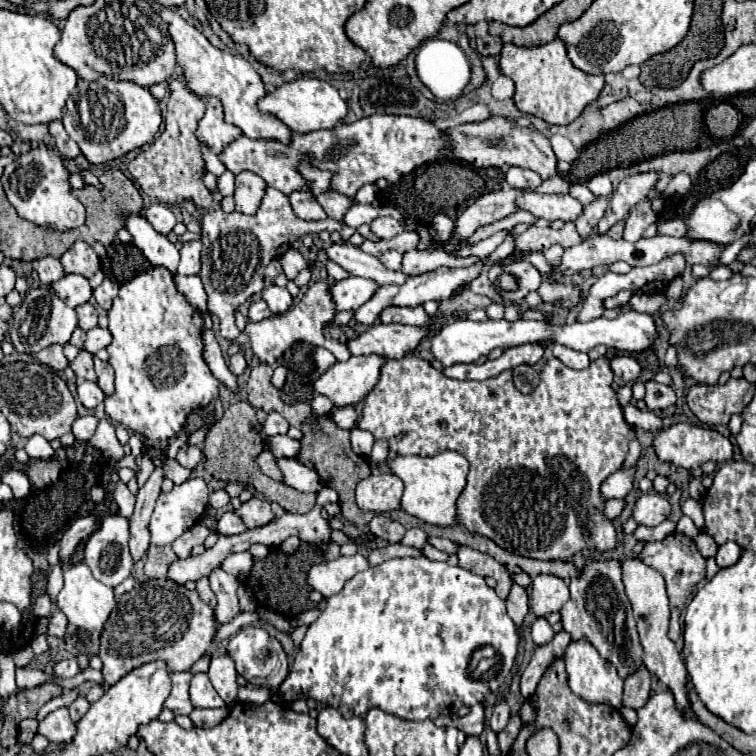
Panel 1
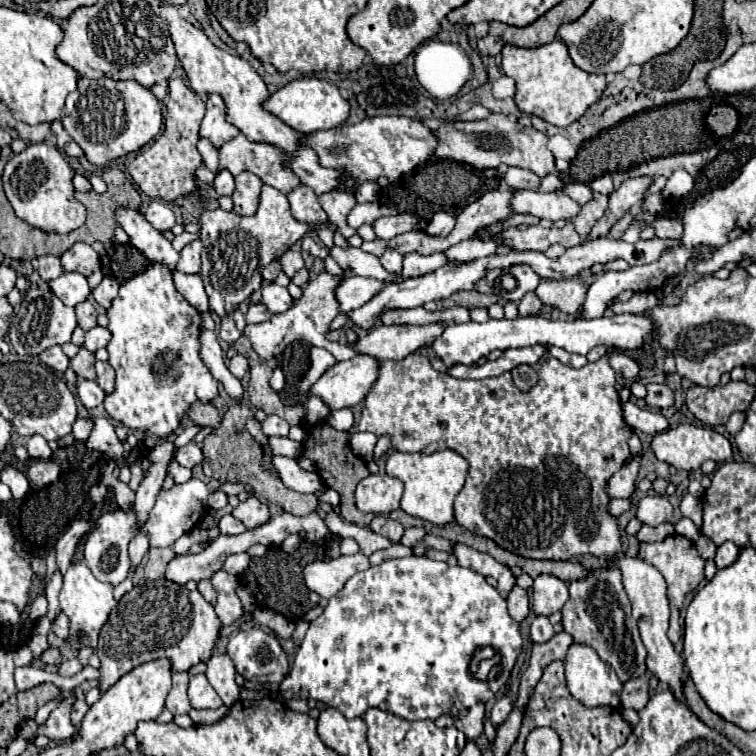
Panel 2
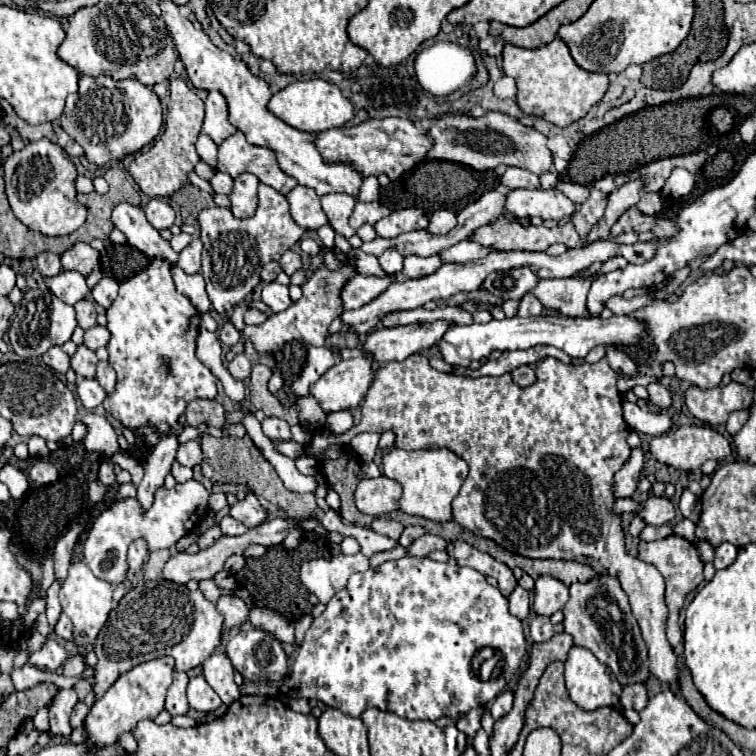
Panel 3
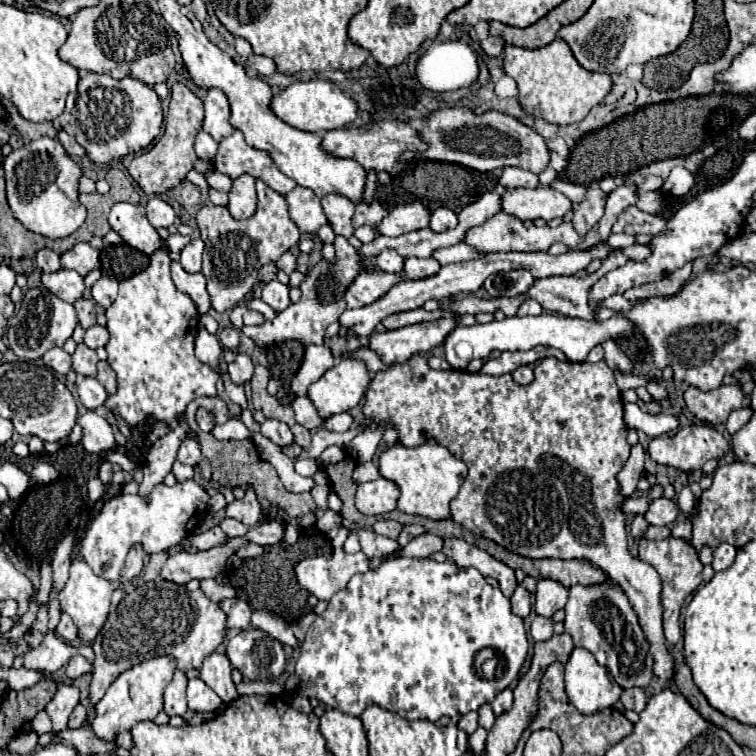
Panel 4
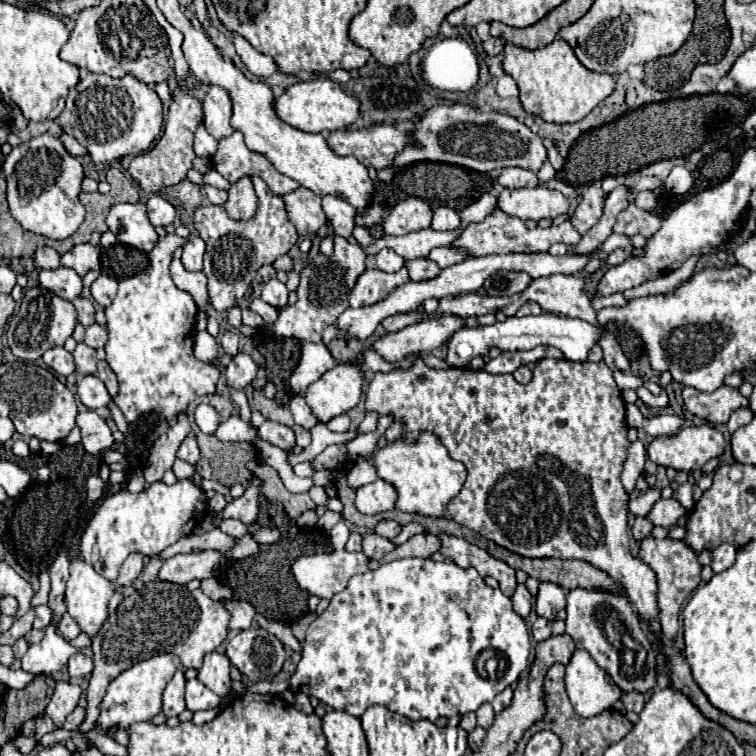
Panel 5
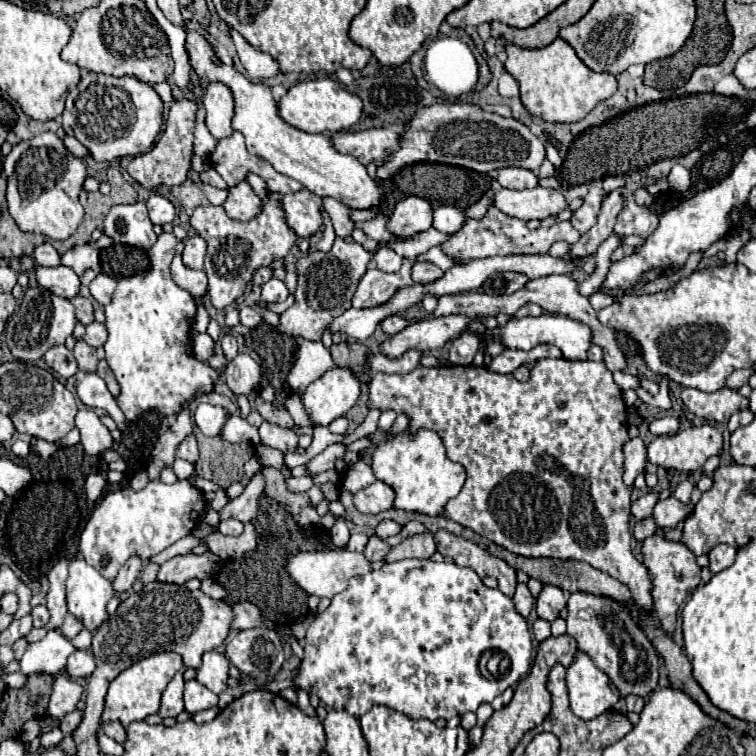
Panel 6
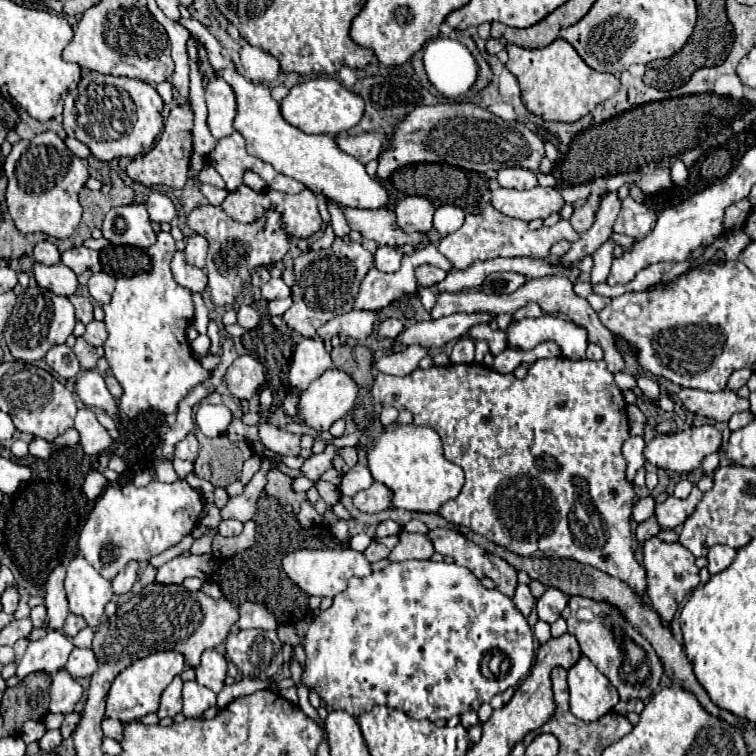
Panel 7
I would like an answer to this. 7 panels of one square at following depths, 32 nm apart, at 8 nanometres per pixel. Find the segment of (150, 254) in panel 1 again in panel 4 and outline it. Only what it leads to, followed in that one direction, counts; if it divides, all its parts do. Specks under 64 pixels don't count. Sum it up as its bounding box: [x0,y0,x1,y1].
[108,204,162,254]

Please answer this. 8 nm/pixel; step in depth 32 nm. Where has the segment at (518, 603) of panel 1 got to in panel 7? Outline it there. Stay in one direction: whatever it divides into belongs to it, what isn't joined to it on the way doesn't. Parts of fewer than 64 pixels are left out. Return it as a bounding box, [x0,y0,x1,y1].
[514,584,536,616]

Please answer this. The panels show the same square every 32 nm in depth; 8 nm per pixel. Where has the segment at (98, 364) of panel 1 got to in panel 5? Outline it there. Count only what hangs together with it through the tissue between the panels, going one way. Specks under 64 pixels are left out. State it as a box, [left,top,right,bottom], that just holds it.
[96,360,118,396]

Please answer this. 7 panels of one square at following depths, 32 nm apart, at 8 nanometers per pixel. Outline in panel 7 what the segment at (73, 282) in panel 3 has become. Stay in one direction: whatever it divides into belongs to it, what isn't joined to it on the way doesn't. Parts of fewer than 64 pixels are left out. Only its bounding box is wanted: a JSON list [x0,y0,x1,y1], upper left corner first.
[34,262,78,296]

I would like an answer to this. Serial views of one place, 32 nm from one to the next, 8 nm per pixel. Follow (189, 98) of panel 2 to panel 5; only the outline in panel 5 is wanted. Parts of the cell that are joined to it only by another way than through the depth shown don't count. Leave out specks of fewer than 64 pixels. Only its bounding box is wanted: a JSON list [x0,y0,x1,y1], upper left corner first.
[128,88,202,192]

